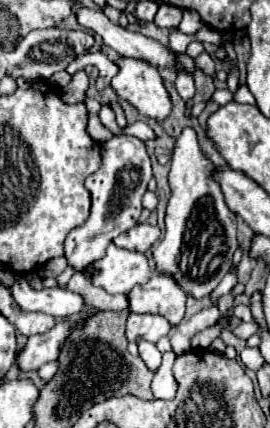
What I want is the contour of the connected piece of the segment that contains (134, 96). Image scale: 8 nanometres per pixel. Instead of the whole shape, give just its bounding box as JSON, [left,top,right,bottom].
[112,58,172,122]

